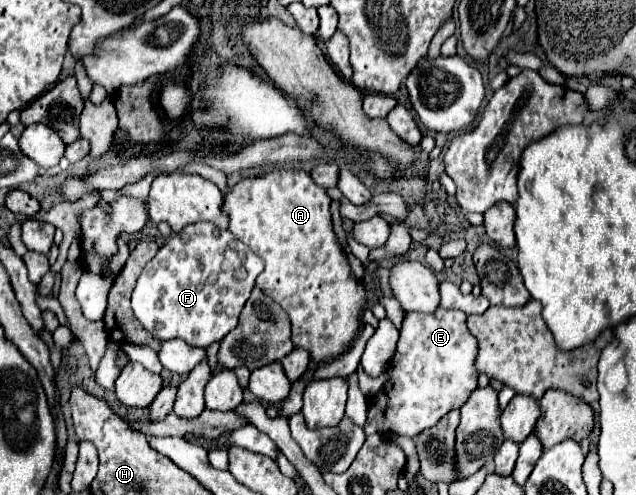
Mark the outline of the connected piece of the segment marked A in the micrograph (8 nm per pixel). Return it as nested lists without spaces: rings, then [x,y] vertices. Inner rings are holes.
[[[299,166],[273,168],[263,176],[247,176],[233,184],[231,192],[225,194],[223,212],[229,216],[229,230],[265,262],[265,270],[257,276],[257,286],[289,314],[293,346],[307,350],[315,364],[345,354],[361,332],[361,312],[367,304],[367,288],[365,282],[353,274],[347,252],[337,240],[327,190],[317,186],[311,174]]]

